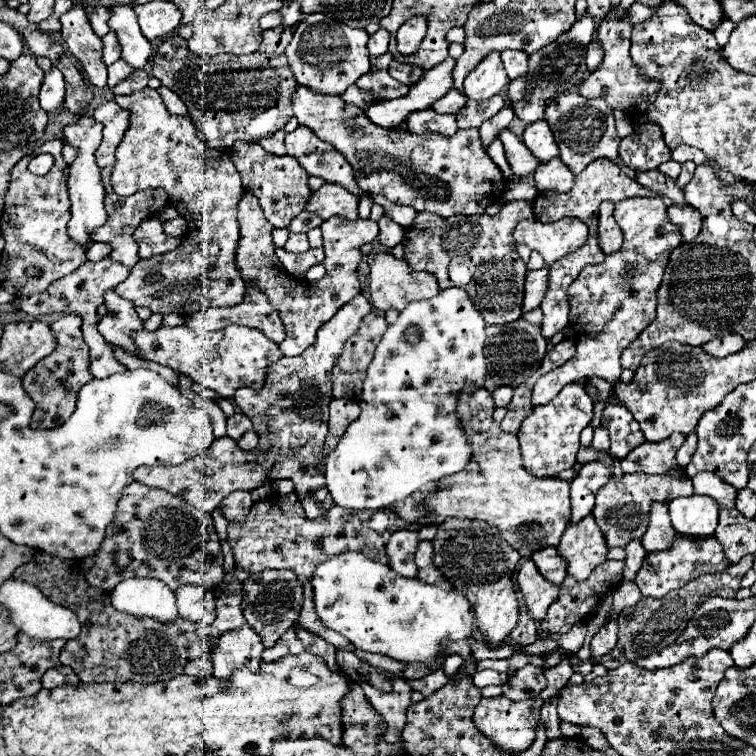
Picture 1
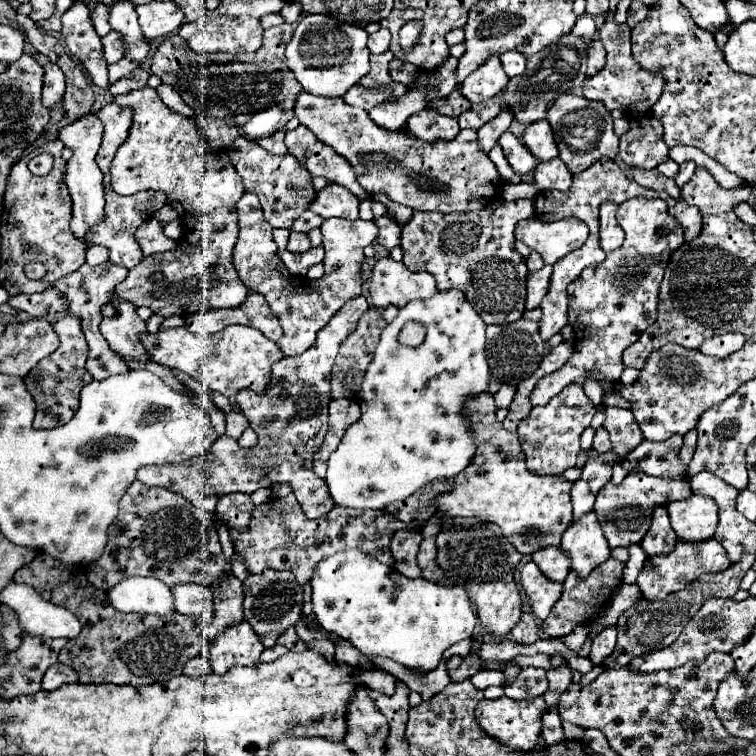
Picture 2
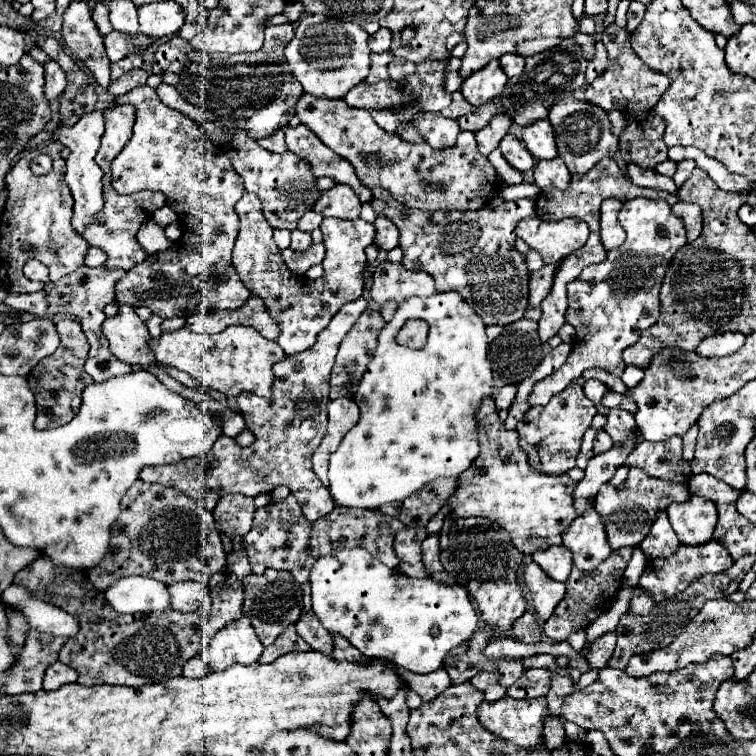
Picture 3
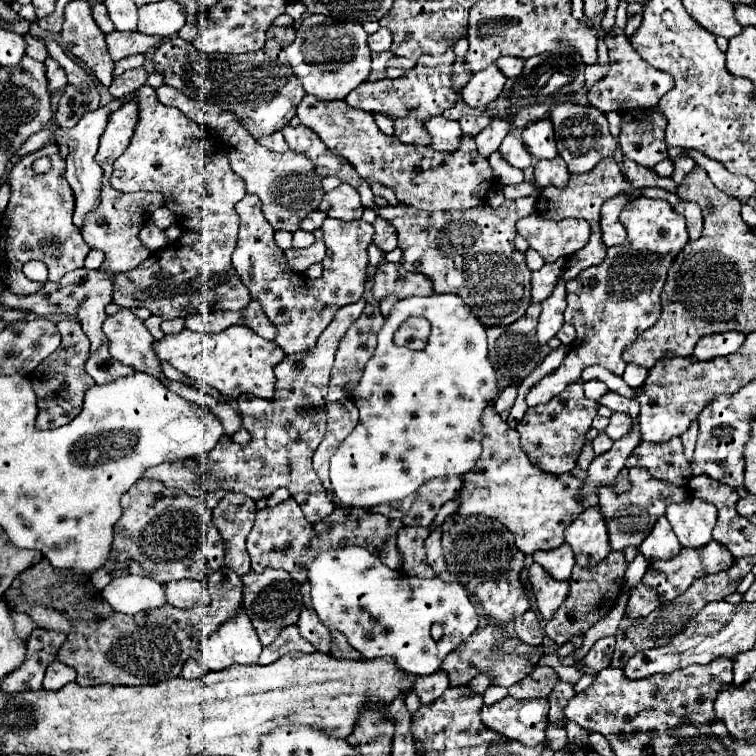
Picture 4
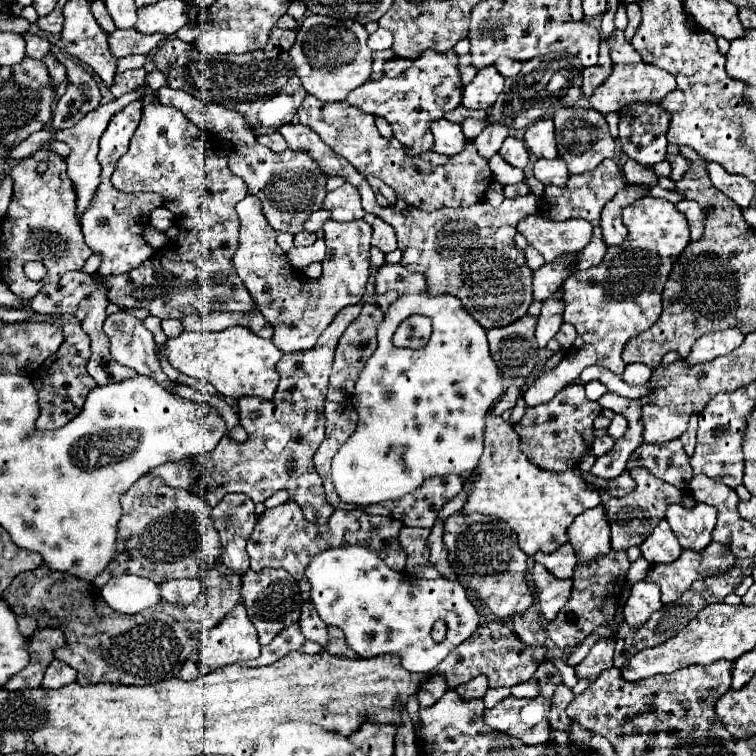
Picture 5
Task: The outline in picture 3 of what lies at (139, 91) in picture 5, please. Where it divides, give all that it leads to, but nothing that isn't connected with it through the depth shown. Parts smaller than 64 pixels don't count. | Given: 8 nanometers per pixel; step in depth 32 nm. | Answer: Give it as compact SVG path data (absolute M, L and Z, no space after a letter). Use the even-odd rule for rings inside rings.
M90 112L84 114L74 126L60 126L56 128L54 136L56 140L60 140L64 146L70 148L70 156L66 160L66 184L72 192L74 198L74 216L72 216L72 228L82 236L84 230L96 222L96 216L100 212L100 208L104 206L104 198L102 198L102 170L100 166L94 162L94 156L100 148L100 138L104 134L104 122L100 112Z

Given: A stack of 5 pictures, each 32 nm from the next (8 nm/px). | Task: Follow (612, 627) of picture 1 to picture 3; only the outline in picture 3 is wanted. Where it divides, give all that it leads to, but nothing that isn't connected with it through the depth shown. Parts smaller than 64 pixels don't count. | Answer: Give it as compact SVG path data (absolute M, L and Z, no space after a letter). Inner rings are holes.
M606 632L604 636L600 636L600 638L596 638L592 642L586 660L590 662L592 668L604 668L608 658L614 652L614 646L616 646L616 634L614 632Z

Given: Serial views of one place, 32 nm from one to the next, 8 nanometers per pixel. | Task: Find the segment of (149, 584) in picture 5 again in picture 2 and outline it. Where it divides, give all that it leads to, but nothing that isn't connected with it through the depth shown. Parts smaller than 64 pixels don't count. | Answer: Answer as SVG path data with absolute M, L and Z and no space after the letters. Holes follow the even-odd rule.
M126 578L116 584L108 594L112 606L120 612L158 614L166 618L176 612L170 588L156 578Z

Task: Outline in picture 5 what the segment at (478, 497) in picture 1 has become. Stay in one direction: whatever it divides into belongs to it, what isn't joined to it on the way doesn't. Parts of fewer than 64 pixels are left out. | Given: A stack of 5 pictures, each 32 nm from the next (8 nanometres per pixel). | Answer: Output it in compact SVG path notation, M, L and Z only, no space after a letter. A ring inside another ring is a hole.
M488 410L484 420L484 454L478 462L474 482L470 484L468 498L460 512L466 516L480 512L500 518L518 534L518 546L528 556L534 556L536 552L548 554L560 548L568 542L566 528L574 522L574 518L600 504L598 490L588 492L588 484L578 469L556 474L536 468L518 448L518 434L508 422L504 422L492 410Z

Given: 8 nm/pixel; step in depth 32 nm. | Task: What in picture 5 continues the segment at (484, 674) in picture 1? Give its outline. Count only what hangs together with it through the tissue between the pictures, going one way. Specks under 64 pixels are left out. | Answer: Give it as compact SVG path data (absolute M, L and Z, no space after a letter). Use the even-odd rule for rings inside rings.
M476 676L468 684L458 686L460 696L466 696L466 700L468 698L482 698L486 694L486 690L488 690L488 678L486 676Z

